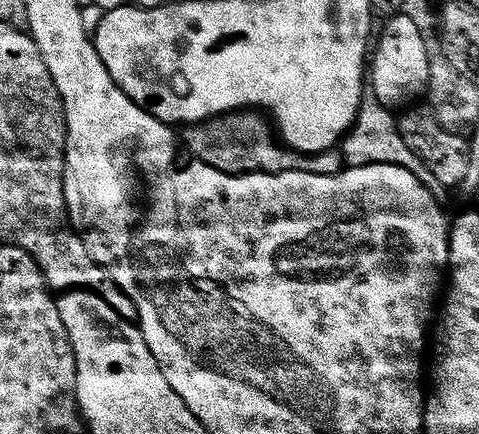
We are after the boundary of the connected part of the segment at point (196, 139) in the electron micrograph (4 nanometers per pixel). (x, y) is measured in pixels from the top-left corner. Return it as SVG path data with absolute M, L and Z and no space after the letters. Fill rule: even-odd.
M227 110L218 116L203 118L194 124L186 125L182 129L183 136L181 132L181 144L192 152L190 155L194 159L234 176L241 175L243 172L330 174L340 171L341 156L338 151L319 150L312 154L296 154L290 147L280 143L272 125L268 121L267 124L261 117L254 116L251 110Z

